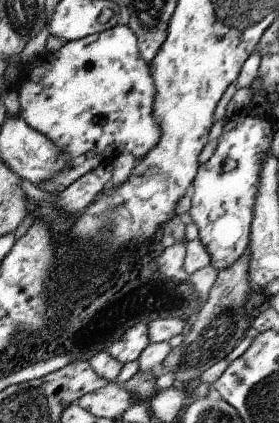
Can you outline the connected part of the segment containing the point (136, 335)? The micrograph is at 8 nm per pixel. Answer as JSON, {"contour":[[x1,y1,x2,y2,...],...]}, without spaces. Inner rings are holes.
{"contour":[[137,322,130,328,127,328,123,334,119,336,107,346,107,354,121,365,136,360,141,354,141,350,148,346,149,338,147,338,147,322]]}

